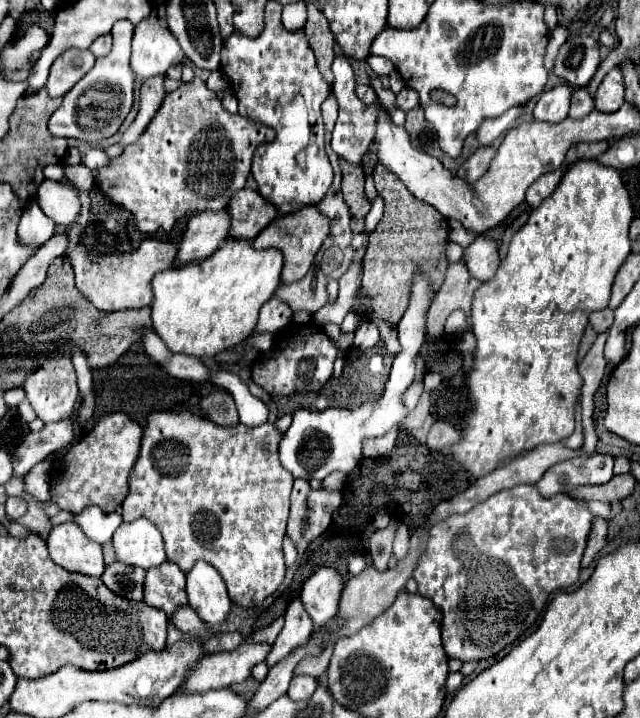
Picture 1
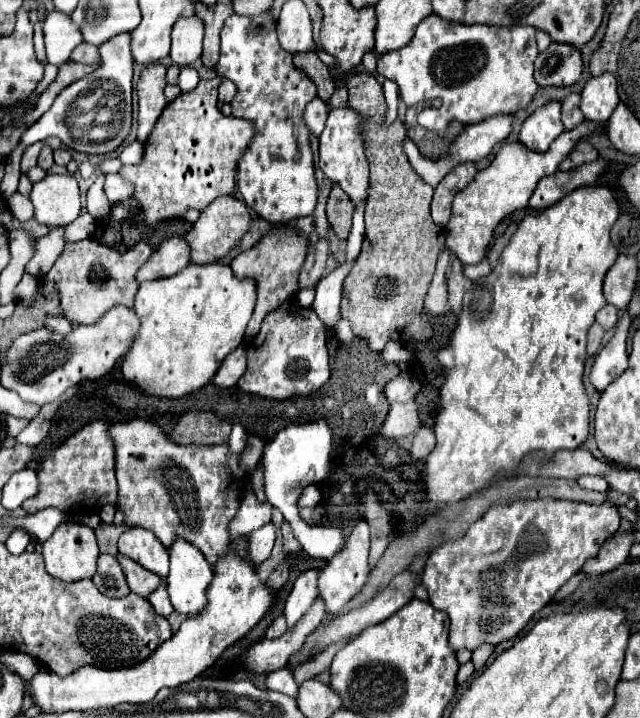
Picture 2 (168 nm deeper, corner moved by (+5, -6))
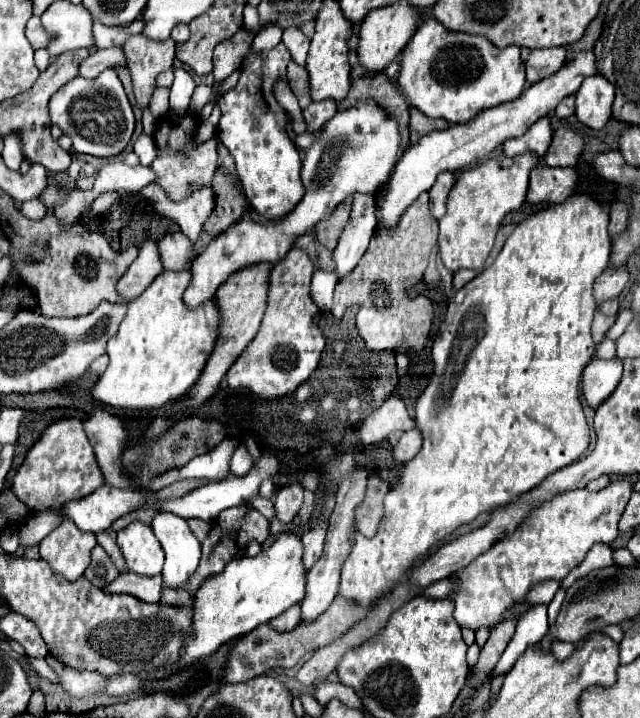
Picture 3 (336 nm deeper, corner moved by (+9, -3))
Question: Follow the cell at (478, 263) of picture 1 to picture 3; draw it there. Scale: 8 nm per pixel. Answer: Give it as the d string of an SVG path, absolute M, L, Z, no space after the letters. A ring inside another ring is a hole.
M458 270L456 274L454 274L454 282L452 282L452 288L454 290L460 290L464 284L468 284L474 276L476 276L478 272L476 270Z

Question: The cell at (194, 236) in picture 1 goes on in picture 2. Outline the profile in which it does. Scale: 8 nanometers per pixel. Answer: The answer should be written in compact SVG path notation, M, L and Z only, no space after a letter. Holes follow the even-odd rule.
M174 235L174 237L166 239L152 253L152 257L150 257L150 261L146 261L146 265L142 265L142 269L136 273L138 283L170 277L170 275L186 269L190 263L192 263L190 247L186 245L186 239L182 235Z

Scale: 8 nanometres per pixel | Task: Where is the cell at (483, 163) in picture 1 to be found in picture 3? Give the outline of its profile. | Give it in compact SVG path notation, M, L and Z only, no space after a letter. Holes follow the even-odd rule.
M442 172L434 186L428 190L430 194L430 210L436 218L442 218L444 212L446 212L446 198L448 198L448 192L450 188L454 186L454 174L452 172Z

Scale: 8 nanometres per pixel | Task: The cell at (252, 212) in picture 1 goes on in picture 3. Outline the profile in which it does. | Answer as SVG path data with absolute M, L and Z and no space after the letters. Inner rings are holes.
M182 232L166 234L158 242L158 254L162 258L162 268L164 270L182 270L190 268L190 262L194 258L192 254L192 244Z

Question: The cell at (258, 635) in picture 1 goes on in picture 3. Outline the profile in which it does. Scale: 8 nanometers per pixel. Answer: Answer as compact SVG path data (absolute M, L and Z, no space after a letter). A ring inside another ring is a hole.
M294 604L294 606L288 608L286 612L282 612L280 616L276 616L274 620L270 620L270 624L272 624L278 632L286 632L286 630L292 630L292 628L298 626L300 614L302 614L302 612L300 612L300 606Z

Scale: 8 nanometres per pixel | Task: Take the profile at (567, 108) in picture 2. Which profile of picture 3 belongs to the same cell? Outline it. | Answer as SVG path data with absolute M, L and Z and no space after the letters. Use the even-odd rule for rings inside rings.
M566 96L556 108L556 116L558 118L568 118L572 114L574 114L574 96Z

